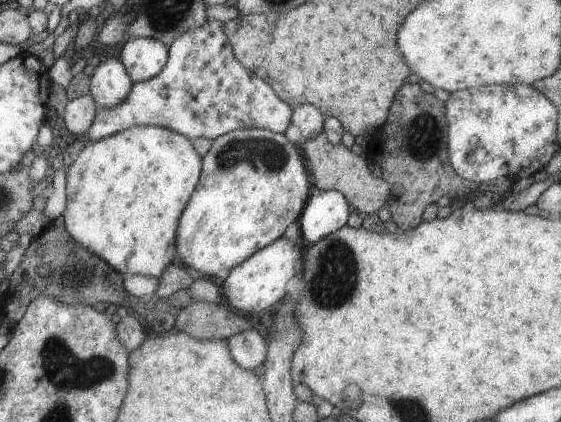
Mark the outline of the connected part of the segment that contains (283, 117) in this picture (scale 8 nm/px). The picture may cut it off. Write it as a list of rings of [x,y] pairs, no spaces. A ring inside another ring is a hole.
[[[208,20],[190,29],[169,46],[166,67],[144,82],[134,82],[130,95],[122,104],[112,108],[99,108],[91,127],[86,131],[90,141],[102,140],[133,126],[161,126],[183,134],[192,141],[199,138],[215,140],[231,130],[261,128],[285,133],[291,123],[291,107],[256,73],[248,70],[234,56],[234,48],[226,34],[226,25],[220,20]]]

